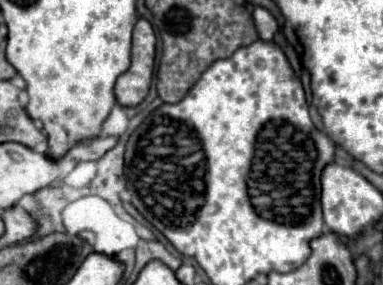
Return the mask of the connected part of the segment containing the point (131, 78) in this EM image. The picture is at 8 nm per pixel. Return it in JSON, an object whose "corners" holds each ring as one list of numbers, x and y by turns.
{"corners":[[140,18,132,32,132,66,116,80,120,106,138,106,150,90,156,56,156,36,146,18]]}

